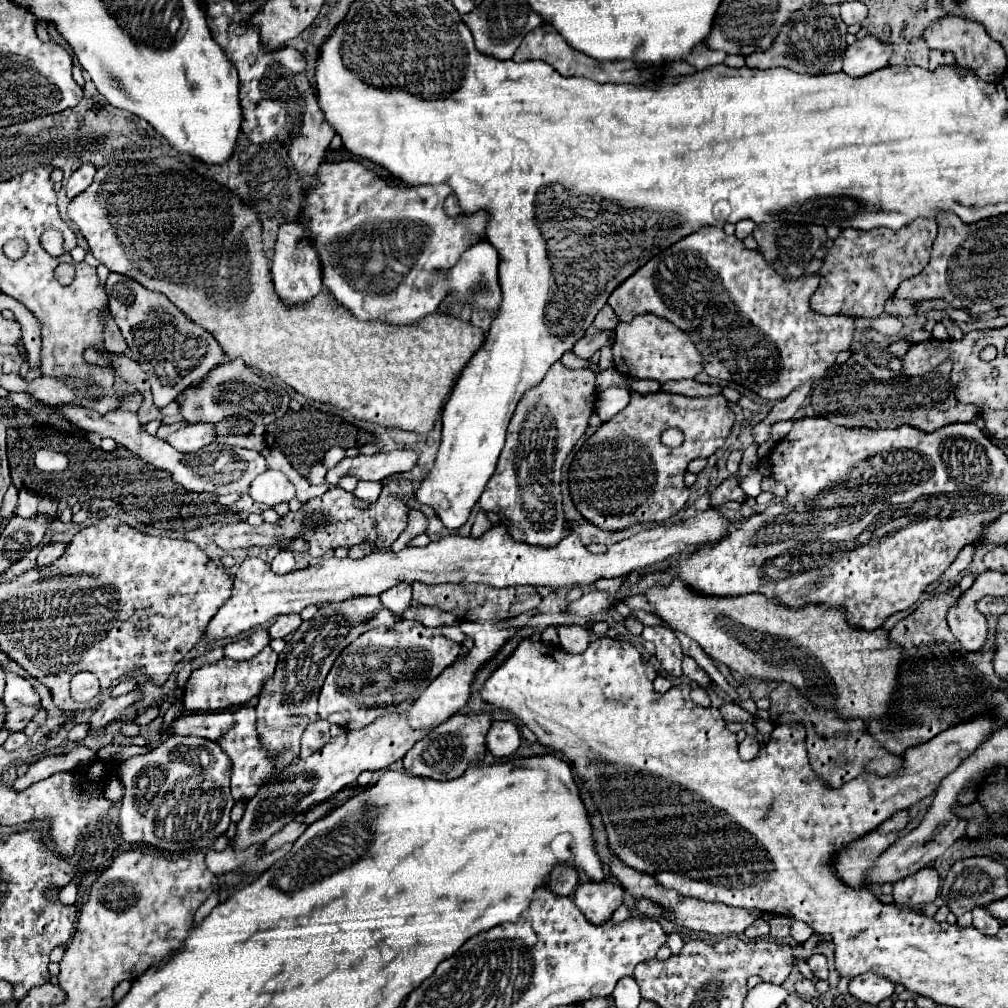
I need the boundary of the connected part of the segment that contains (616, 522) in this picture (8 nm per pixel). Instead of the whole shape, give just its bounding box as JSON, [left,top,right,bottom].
[569,392,735,530]

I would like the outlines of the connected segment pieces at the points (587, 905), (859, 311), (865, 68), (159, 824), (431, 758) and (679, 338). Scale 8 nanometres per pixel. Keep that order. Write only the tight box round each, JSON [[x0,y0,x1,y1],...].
[[575,880,625,924],[811,218,937,318],[843,36,893,78],[119,736,233,856],[403,714,491,780],[613,314,703,384]]

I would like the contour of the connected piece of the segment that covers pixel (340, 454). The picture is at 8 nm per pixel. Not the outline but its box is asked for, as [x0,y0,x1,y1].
[322,446,346,467]

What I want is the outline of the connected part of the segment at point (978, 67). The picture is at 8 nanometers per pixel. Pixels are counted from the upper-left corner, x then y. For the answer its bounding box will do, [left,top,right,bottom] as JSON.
[923,16,1005,82]

